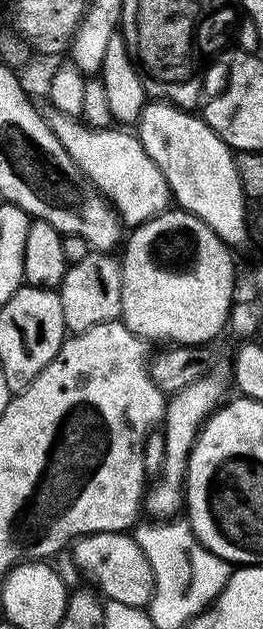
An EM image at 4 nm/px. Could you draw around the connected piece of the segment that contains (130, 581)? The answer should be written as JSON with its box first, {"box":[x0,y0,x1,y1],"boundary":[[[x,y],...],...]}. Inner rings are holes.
{"box":[72,532,155,608],"boundary":[[[92,532],[72,545],[73,560],[90,585],[99,589],[106,601],[123,602],[123,606],[145,608],[152,598],[155,578],[147,555],[129,532]],[[101,587],[101,588],[100,588]]]}

